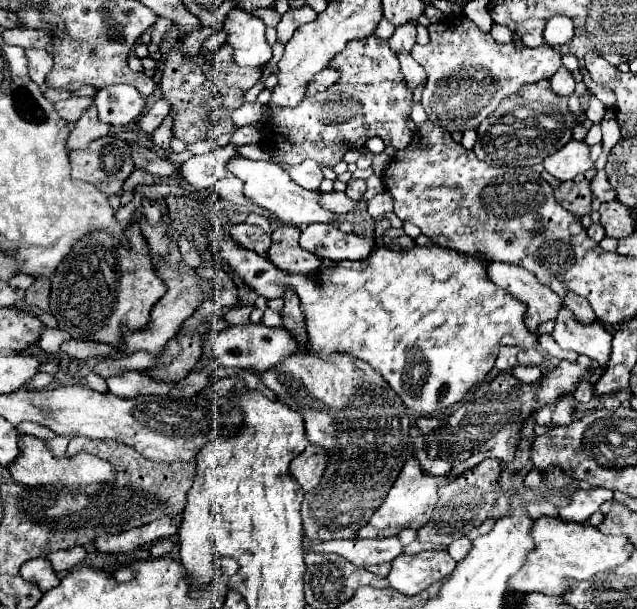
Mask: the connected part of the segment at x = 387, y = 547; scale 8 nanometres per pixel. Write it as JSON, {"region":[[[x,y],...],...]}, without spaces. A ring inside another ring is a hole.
{"region":[[[397,536],[393,538],[373,538],[373,540],[331,540],[315,544],[319,552],[335,552],[355,566],[363,568],[365,564],[383,564],[393,562],[399,554],[405,552],[405,546],[399,542]]]}

